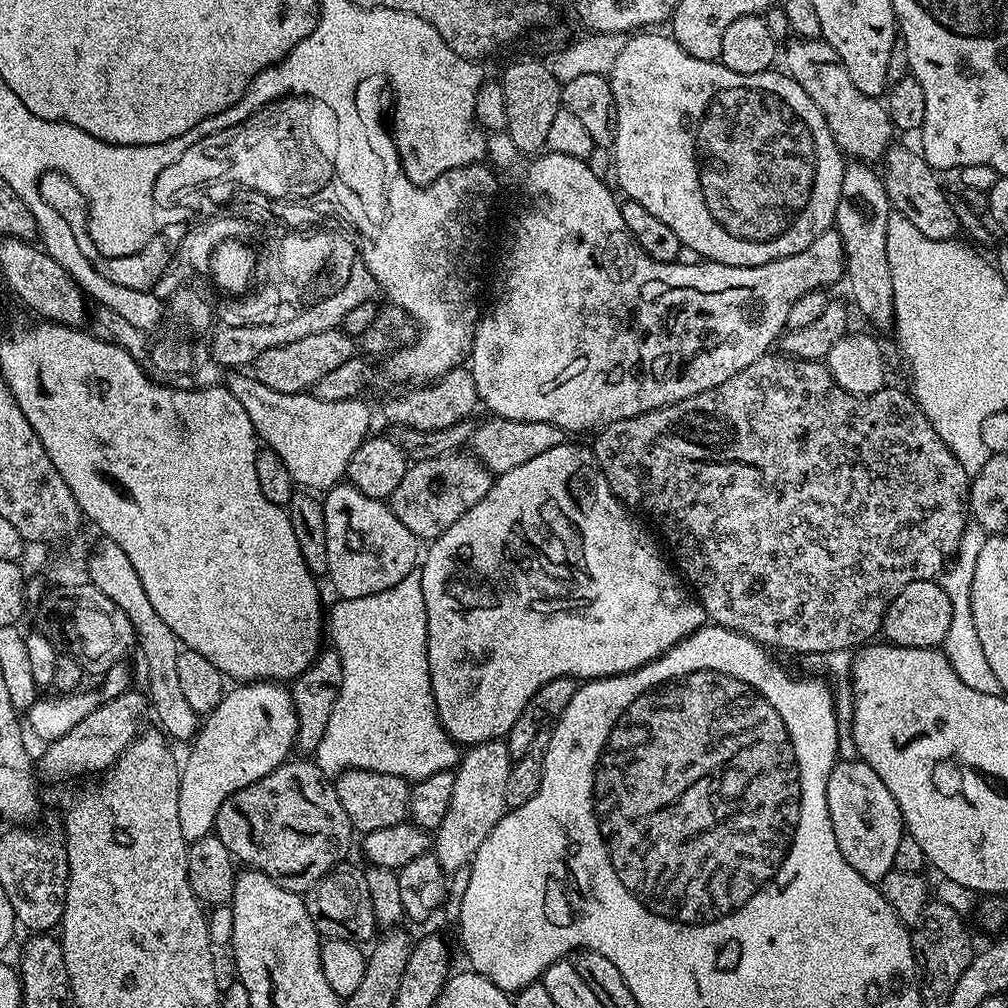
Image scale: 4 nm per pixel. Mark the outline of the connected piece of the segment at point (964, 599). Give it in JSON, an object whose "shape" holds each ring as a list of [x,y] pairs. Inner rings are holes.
{"shape":[[[976,550],[974,554],[970,554],[970,552],[966,554],[964,551],[962,551],[962,554],[955,554],[950,561],[950,566],[945,568],[942,573],[942,583],[946,590],[946,598],[950,598],[950,606],[952,607],[950,630],[946,630],[942,651],[950,664],[954,666],[954,672],[958,674],[958,678],[962,678],[962,682],[966,682],[966,686],[970,686],[970,690],[978,690],[982,694],[999,696],[1002,693],[1002,682],[998,682],[994,670],[990,670],[990,662],[986,662],[986,654],[982,651],[982,642],[978,638],[978,630],[974,626],[972,591],[974,590],[974,570],[978,566],[978,553],[981,551]]]}

